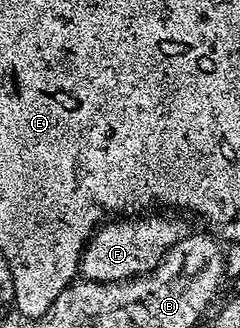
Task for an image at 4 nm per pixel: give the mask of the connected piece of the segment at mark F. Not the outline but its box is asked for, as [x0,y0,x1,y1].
[79,214,186,284]

